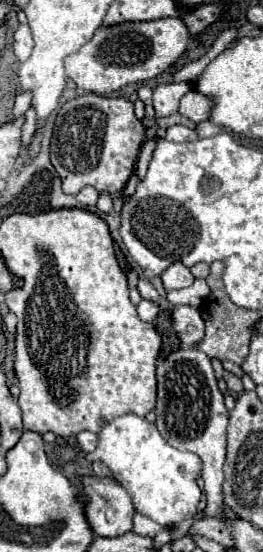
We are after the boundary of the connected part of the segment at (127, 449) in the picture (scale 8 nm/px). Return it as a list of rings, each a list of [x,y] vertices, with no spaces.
[[[122,415],[108,423],[98,435],[98,447],[86,455],[86,459],[102,461],[132,497],[134,510],[160,525],[180,523],[198,513],[202,489],[194,483],[194,463],[202,463],[198,455],[184,453],[168,445],[158,433],[154,423],[148,423],[138,415]]]

